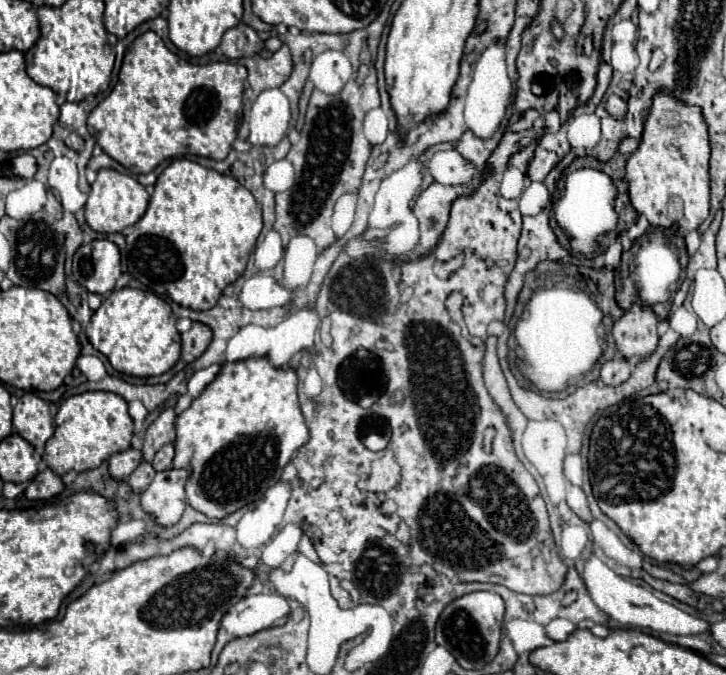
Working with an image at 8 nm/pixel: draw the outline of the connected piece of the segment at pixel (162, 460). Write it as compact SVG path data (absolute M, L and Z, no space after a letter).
M166 444L158 450L158 454L154 456L152 464L158 472L166 470L166 468L172 468L172 460L174 460L174 444Z

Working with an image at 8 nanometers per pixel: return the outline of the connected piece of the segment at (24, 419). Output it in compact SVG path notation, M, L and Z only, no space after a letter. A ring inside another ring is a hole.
M26 392L14 406L14 428L34 448L44 448L56 428L50 406L36 394Z

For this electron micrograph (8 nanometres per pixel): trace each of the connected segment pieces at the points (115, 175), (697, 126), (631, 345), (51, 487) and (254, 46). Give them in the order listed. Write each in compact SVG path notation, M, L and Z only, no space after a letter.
M100 170L96 182L92 184L92 190L88 194L88 202L84 206L86 210L86 222L94 232L100 234L116 234L122 232L128 226L134 226L148 208L148 192L146 188L134 180L128 174L120 174L116 170Z
M660 88L654 98L650 112L644 122L644 132L640 146L630 154L626 164L626 180L630 202L638 214L644 214L652 226L670 228L680 224L680 234L686 236L690 230L698 228L708 218L710 206L710 140L708 126L704 122L704 114L700 106L688 106L682 100L672 96L672 90Z
M632 304L630 310L614 322L612 330L620 354L628 360L640 360L654 352L658 344L658 322L660 320L650 306Z
M46 468L44 472L36 474L36 478L28 484L24 494L30 500L48 500L48 498L54 498L56 494L60 494L62 488L64 488L62 478Z
M240 22L238 26L230 28L220 42L220 48L224 52L226 58L238 60L238 58L246 58L246 56L254 56L264 48L264 42L260 40L260 36L256 34L256 30L252 30L250 26L246 26L244 22Z

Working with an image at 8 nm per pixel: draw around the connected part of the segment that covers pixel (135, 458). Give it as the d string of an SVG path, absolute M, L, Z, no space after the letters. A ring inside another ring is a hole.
M128 448L128 450L122 450L122 452L116 452L110 456L108 464L110 464L110 476L114 476L116 480L122 480L122 478L128 478L136 466L142 462L142 450L134 450L134 448Z

